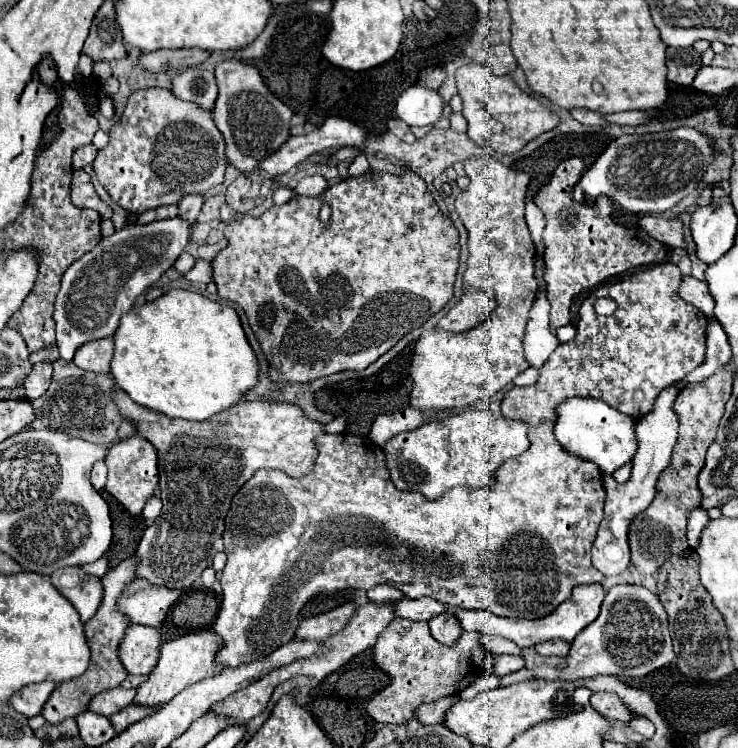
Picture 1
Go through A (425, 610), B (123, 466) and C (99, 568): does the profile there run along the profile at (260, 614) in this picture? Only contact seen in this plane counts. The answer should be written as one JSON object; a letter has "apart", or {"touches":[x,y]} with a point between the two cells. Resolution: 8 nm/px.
{"A":{"touches":[428,597]},"B":"apart","C":"apart"}

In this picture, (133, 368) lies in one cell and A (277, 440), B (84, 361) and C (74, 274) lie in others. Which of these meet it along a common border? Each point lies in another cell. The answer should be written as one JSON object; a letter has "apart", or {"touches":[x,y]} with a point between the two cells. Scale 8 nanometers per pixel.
{"A":{"touches":[170,415]},"B":{"touches":[113,355]},"C":{"touches":[121,318]}}

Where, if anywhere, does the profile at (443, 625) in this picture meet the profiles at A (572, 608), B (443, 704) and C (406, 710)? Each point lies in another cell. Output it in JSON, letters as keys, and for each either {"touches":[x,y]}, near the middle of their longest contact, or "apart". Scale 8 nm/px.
{"A":{"touches":[457,619]},"B":"apart","C":{"touches":[440,641]}}

